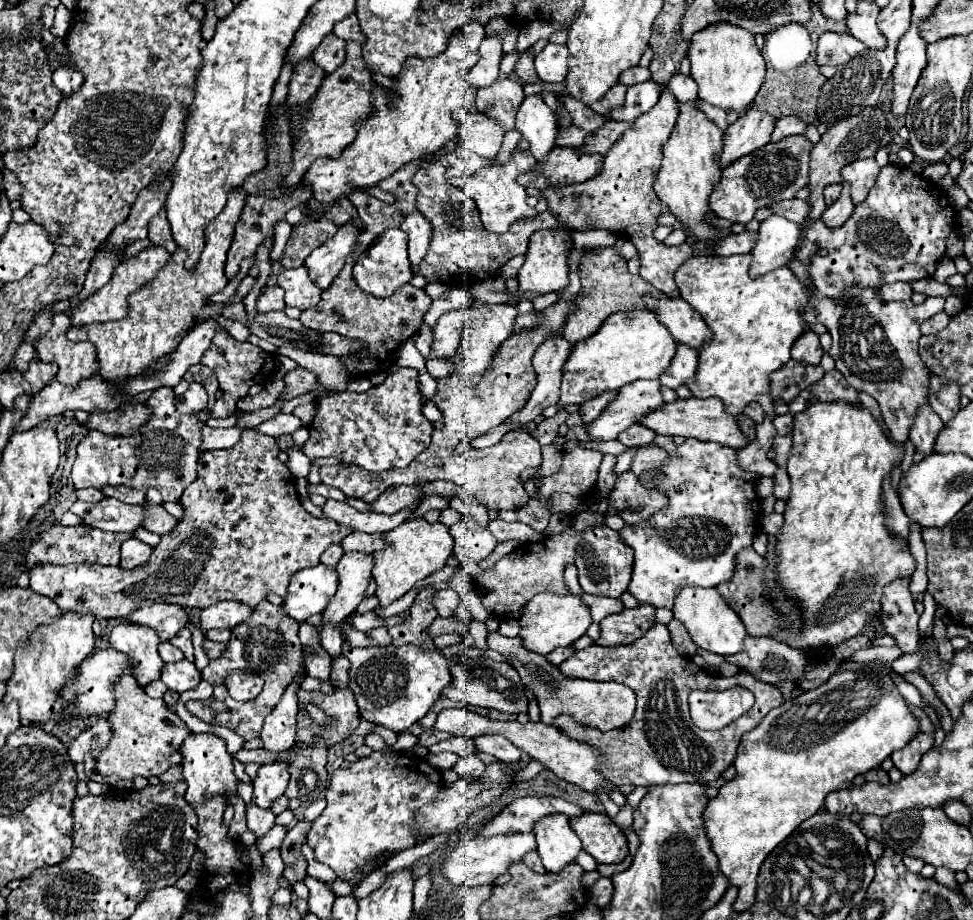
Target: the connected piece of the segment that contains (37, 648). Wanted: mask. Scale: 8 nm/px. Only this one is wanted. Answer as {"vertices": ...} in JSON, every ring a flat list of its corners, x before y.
{"vertices":[[63,612,59,620,51,620,39,624,35,636,27,644,21,644,15,654,15,668,13,676,7,680,7,694,3,702,19,702,21,718,27,722,59,722,65,714,57,714,55,710,63,708,59,700,59,688,75,676,75,668,95,650,95,636,93,636,93,614,81,612]]}

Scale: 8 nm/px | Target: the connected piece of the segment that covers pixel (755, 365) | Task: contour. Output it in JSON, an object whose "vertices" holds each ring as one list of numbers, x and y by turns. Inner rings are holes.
{"vertices":[[751,254,743,256,693,256,675,272,675,282,679,286,681,298,687,300,707,322,711,330,711,340,699,348,697,372,691,380,691,394,697,398,721,398,729,414,739,416,749,402,759,402,765,414,773,416,773,402,769,396,769,374,779,370,791,358,793,342,805,332,801,318,801,306,809,300,809,288,801,284,789,266,777,268,757,280,749,278]]}

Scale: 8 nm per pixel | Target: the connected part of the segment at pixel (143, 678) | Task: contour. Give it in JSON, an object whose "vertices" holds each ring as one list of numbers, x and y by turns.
{"vertices":[[119,624,113,628,109,642,113,650,127,654,133,676,141,688,151,684,153,680,159,680,163,660,159,660,157,646,161,640,159,636,155,636,155,632,151,632,151,628]]}

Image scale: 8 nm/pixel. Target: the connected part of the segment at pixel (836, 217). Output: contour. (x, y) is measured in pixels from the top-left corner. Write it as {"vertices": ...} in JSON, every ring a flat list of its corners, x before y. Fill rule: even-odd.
{"vertices":[[843,184,841,196,835,200,833,206,829,206,829,208,823,212,821,220,825,222,827,228,841,228,843,222,847,222,847,218,851,216,853,208,855,208,855,206,853,206,853,202,851,202,851,194,847,192,847,184]]}

